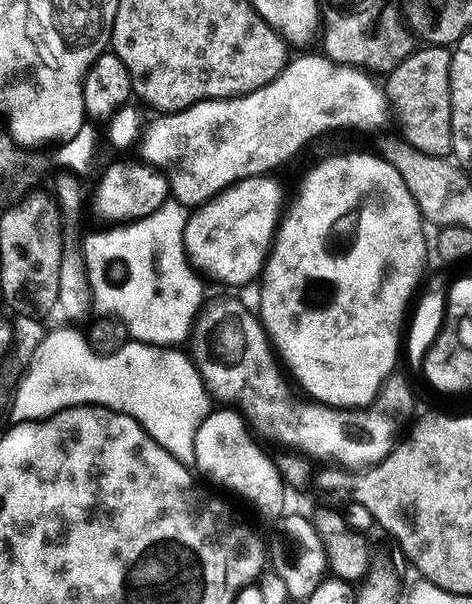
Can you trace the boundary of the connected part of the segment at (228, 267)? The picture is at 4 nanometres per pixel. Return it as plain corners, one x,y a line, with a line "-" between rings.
272,174
256,175
240,179
221,191
215,198
209,199
190,214
185,226
185,251
189,261
202,276
210,275
229,287
241,287
258,278
265,270
265,260
269,258
279,224
283,219
283,208
286,206
285,191
281,183

